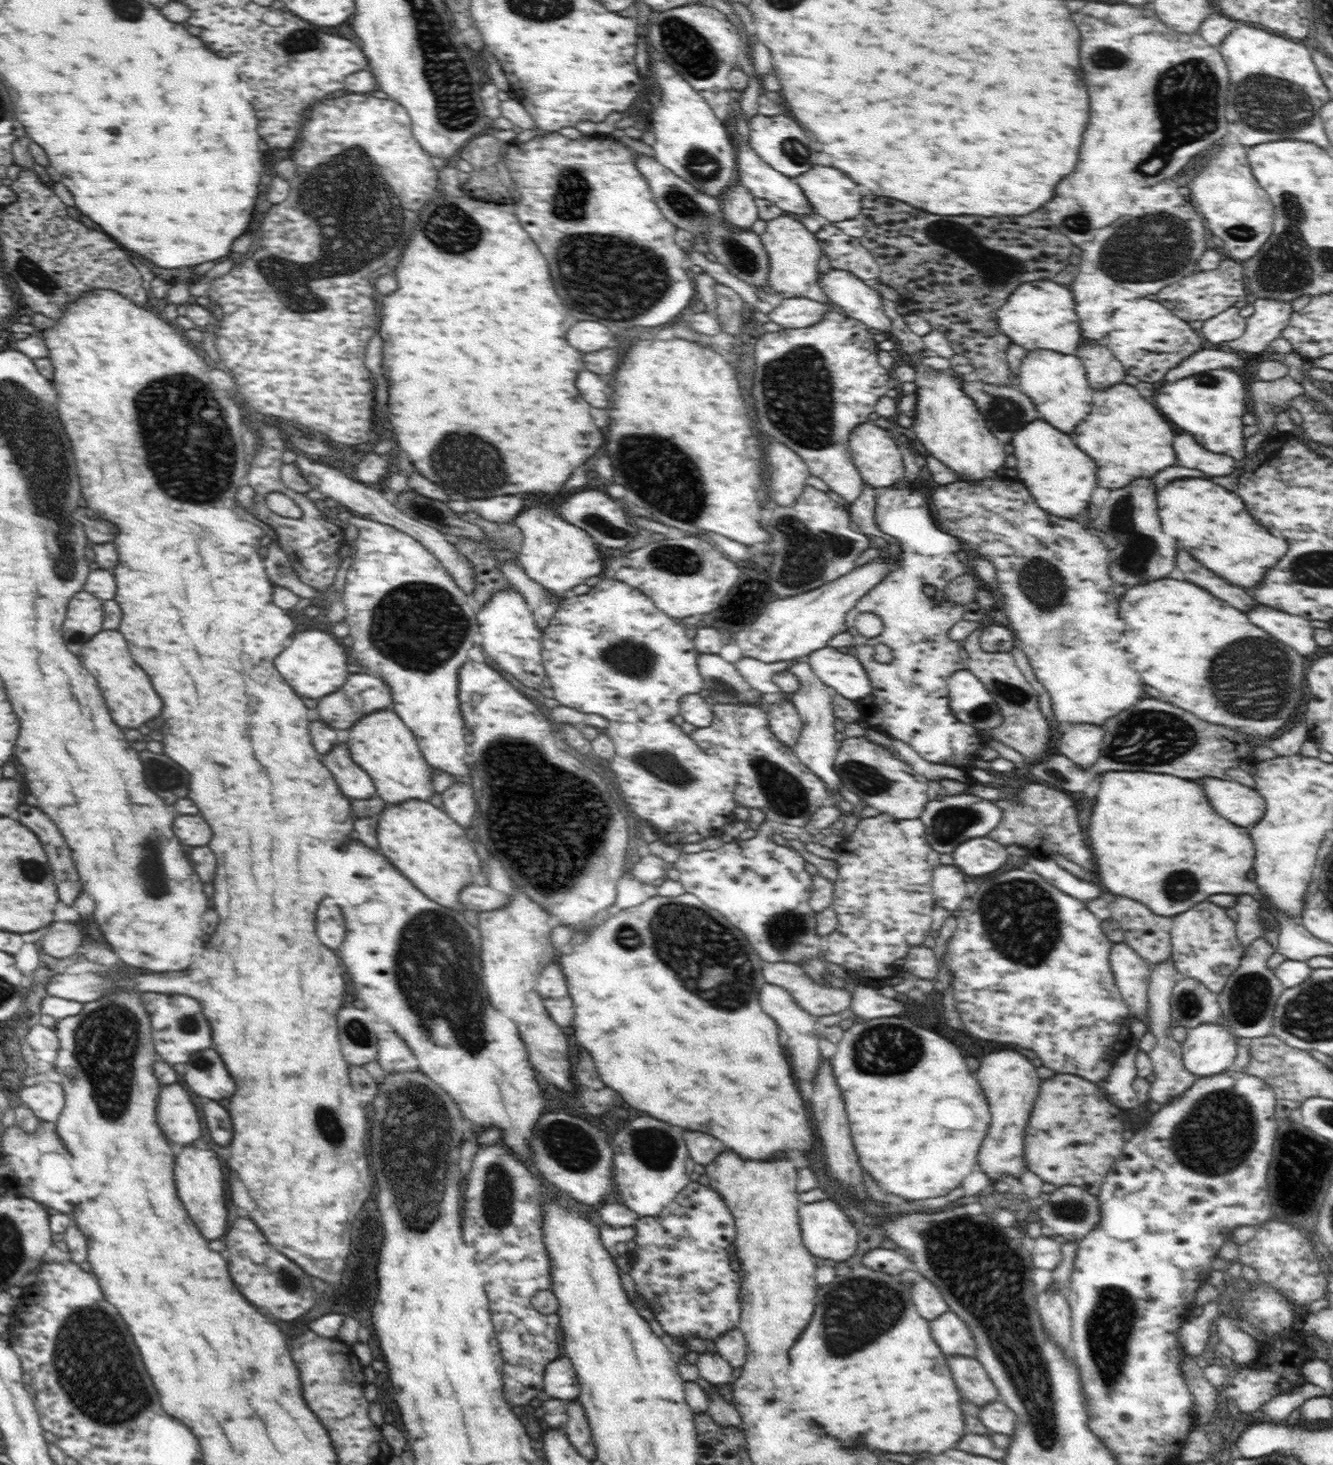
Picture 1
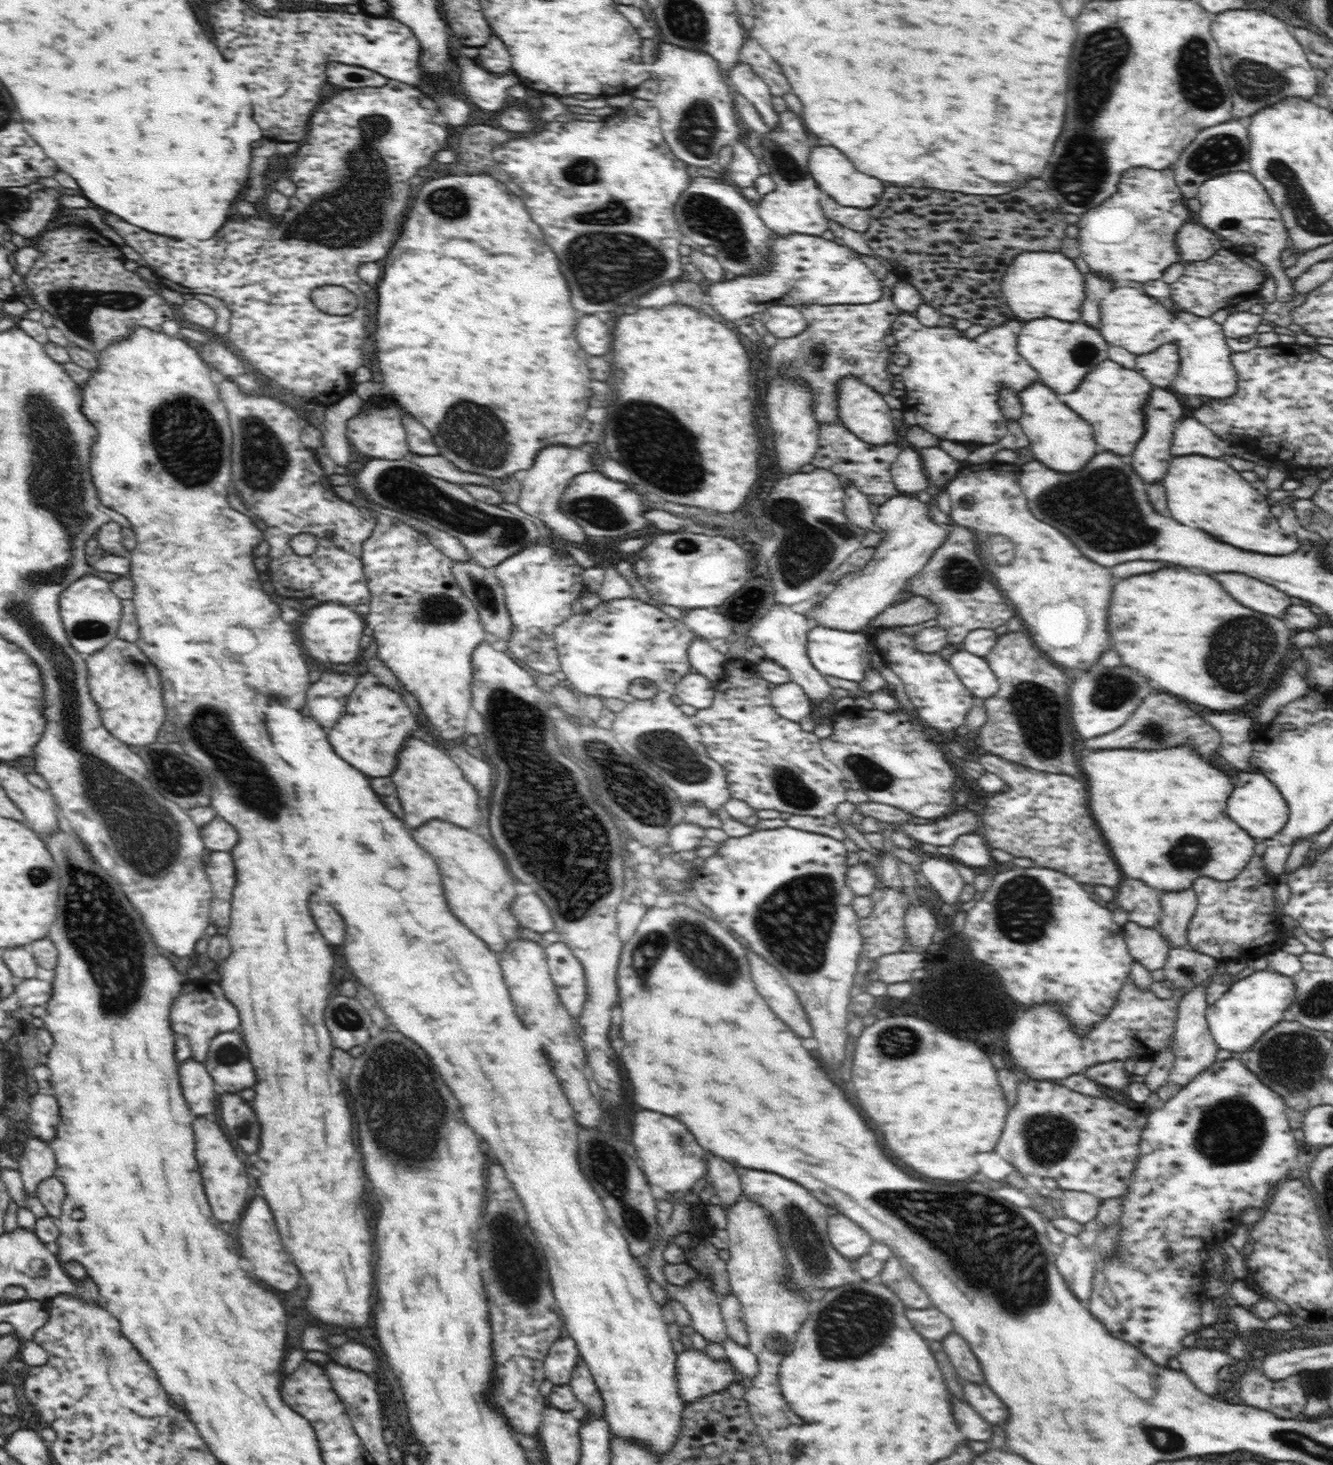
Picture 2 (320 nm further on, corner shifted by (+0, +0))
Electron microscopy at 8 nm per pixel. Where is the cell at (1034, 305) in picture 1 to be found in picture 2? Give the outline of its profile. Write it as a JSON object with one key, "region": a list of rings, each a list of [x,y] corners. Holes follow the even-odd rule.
{"region":[[[1059,250],[1028,251],[1016,256],[1001,276],[1001,291],[1017,320],[1054,317],[1066,322],[1078,321],[1086,298],[1085,274]]]}

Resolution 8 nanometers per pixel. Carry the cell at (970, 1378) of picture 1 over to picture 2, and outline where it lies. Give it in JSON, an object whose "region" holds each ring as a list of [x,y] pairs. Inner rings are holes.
{"region":[[[956,1331],[948,1333],[941,1340],[943,1351],[948,1360],[956,1369],[960,1379],[973,1383],[984,1383],[985,1378],[981,1372],[980,1363],[972,1352],[970,1345]]]}

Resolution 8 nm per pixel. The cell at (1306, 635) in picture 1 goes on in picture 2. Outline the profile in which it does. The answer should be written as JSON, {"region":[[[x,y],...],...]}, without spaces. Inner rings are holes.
{"region":[[[1214,574],[1214,578],[1224,586],[1224,590],[1236,601],[1257,612],[1274,616],[1284,621],[1284,613],[1290,608],[1290,597],[1285,592],[1246,574]]]}

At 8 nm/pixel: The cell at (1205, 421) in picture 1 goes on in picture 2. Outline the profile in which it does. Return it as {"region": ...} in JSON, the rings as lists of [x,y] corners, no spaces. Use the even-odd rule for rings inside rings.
{"region":[[[1172,311],[1172,328],[1166,332],[1174,338],[1180,356],[1179,369],[1174,382],[1174,392],[1182,396],[1206,396],[1209,400],[1224,400],[1237,389],[1237,372],[1231,361],[1232,351],[1226,343],[1227,336],[1221,324],[1211,317],[1201,317],[1186,311]]]}

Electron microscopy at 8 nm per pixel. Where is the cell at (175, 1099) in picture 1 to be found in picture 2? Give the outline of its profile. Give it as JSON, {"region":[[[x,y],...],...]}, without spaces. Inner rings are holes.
{"region":[[[190,1057],[179,1063],[178,1079],[186,1103],[196,1118],[211,1117],[216,1110],[214,1079],[206,1071],[204,1063]]]}

